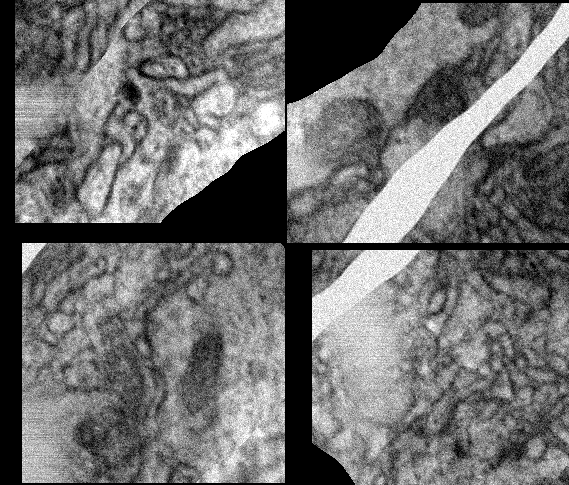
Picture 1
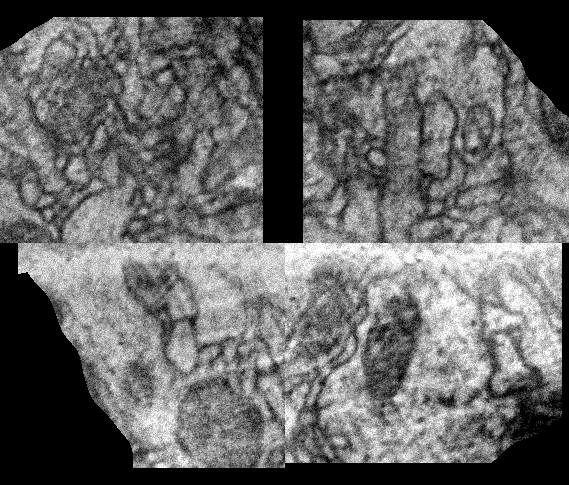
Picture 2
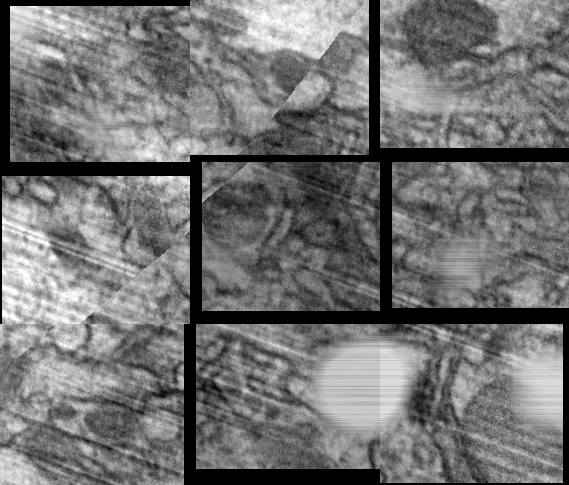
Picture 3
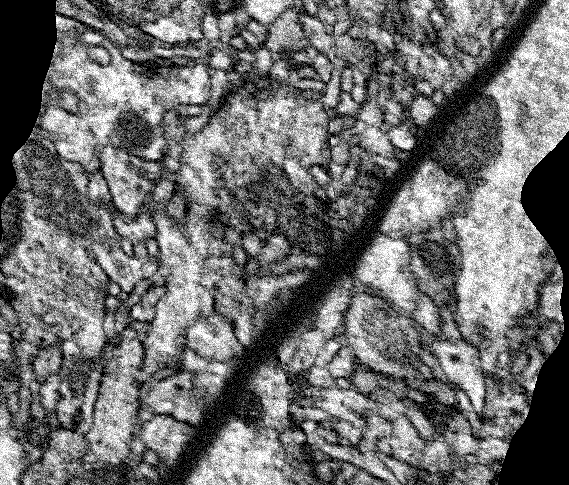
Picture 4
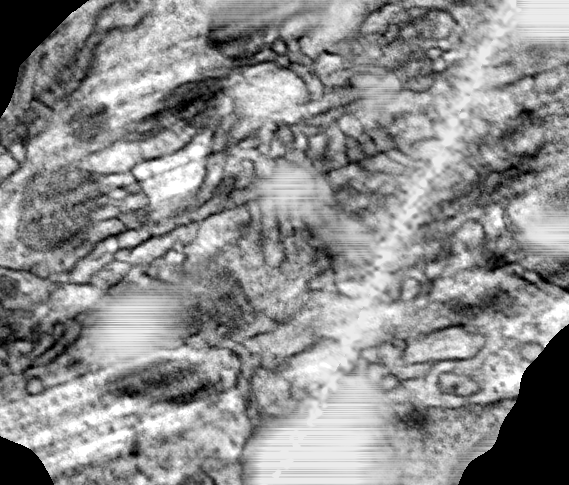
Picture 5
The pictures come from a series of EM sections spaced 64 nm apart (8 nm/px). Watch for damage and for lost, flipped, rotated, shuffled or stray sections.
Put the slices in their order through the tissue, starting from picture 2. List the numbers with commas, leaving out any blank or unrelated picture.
2, 5, 1, 3, 4

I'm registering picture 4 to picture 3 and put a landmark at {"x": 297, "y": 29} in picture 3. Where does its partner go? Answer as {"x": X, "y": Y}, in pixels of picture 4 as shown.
{"x": 487, "y": 261}

